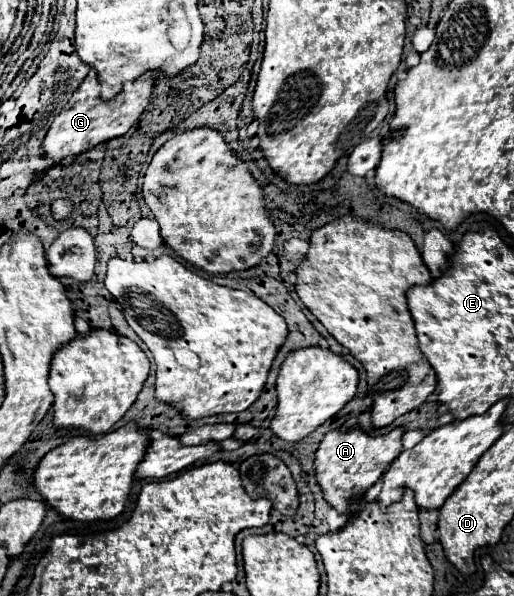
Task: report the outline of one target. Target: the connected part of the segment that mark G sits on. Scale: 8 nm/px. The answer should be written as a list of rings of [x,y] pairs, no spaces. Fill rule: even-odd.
[[[90,69],[90,73],[86,75],[86,81],[82,81],[78,91],[72,93],[70,101],[58,113],[52,127],[48,129],[42,143],[42,153],[54,159],[54,163],[60,163],[62,159],[88,151],[98,143],[124,135],[138,121],[140,113],[146,109],[152,87],[154,87],[154,79],[156,79],[154,71],[146,71],[142,79],[136,79],[134,83],[124,83],[122,91],[114,99],[104,101],[100,99],[100,93],[98,93],[98,75],[94,75],[94,69]]]

